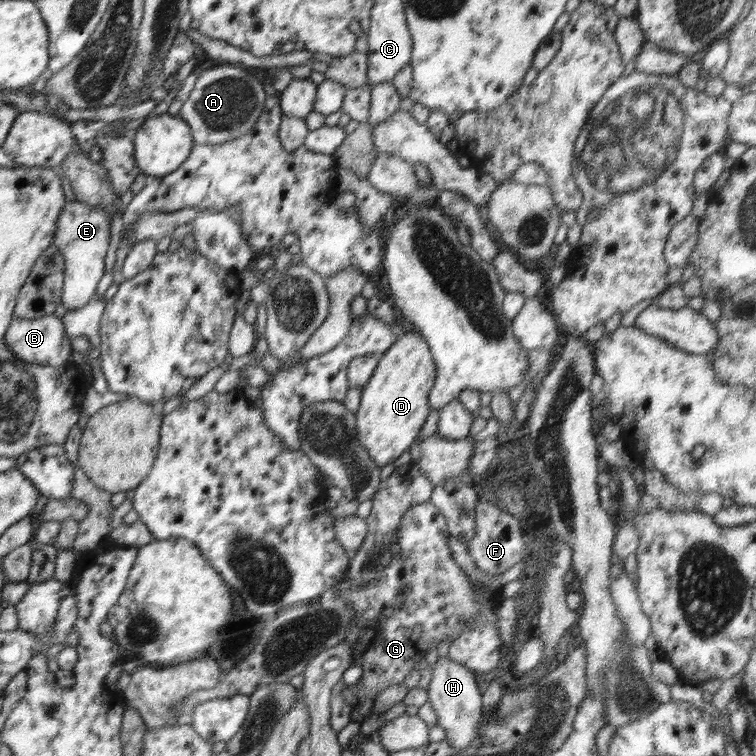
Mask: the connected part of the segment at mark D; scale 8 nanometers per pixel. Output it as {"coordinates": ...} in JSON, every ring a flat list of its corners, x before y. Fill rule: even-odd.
{"coordinates":[[406,328,405,335,398,339,379,360,370,380,362,389,361,401,356,415,356,433,358,443,366,449,368,457,380,467,393,464,406,450,410,449,415,440,422,434,422,425,426,422,431,408,429,392,436,378,436,367,432,353,424,338,415,329]]}

